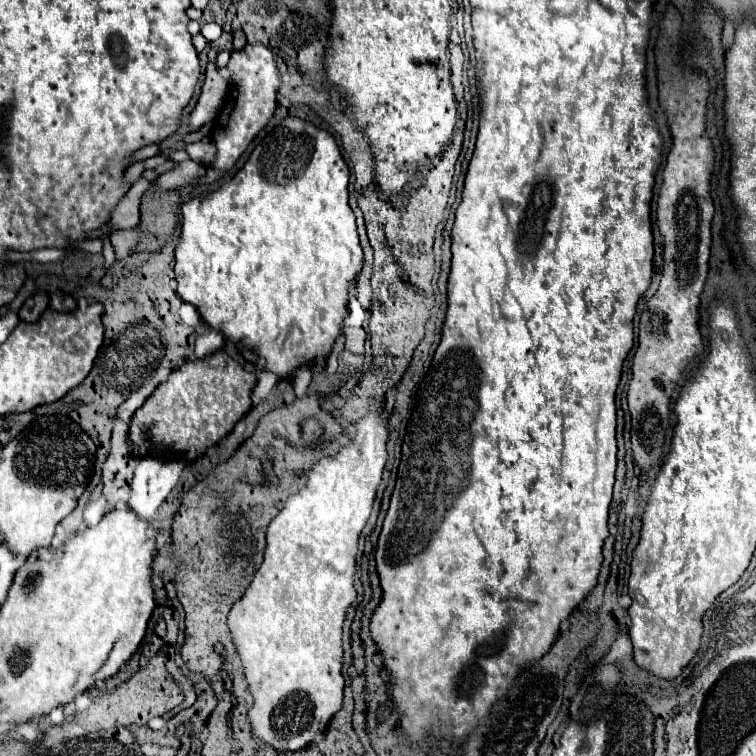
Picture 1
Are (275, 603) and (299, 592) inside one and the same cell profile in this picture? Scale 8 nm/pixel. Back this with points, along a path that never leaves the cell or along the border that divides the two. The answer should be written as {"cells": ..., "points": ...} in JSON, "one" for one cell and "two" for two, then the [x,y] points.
{"cells":"one","points":[[289,594]]}

